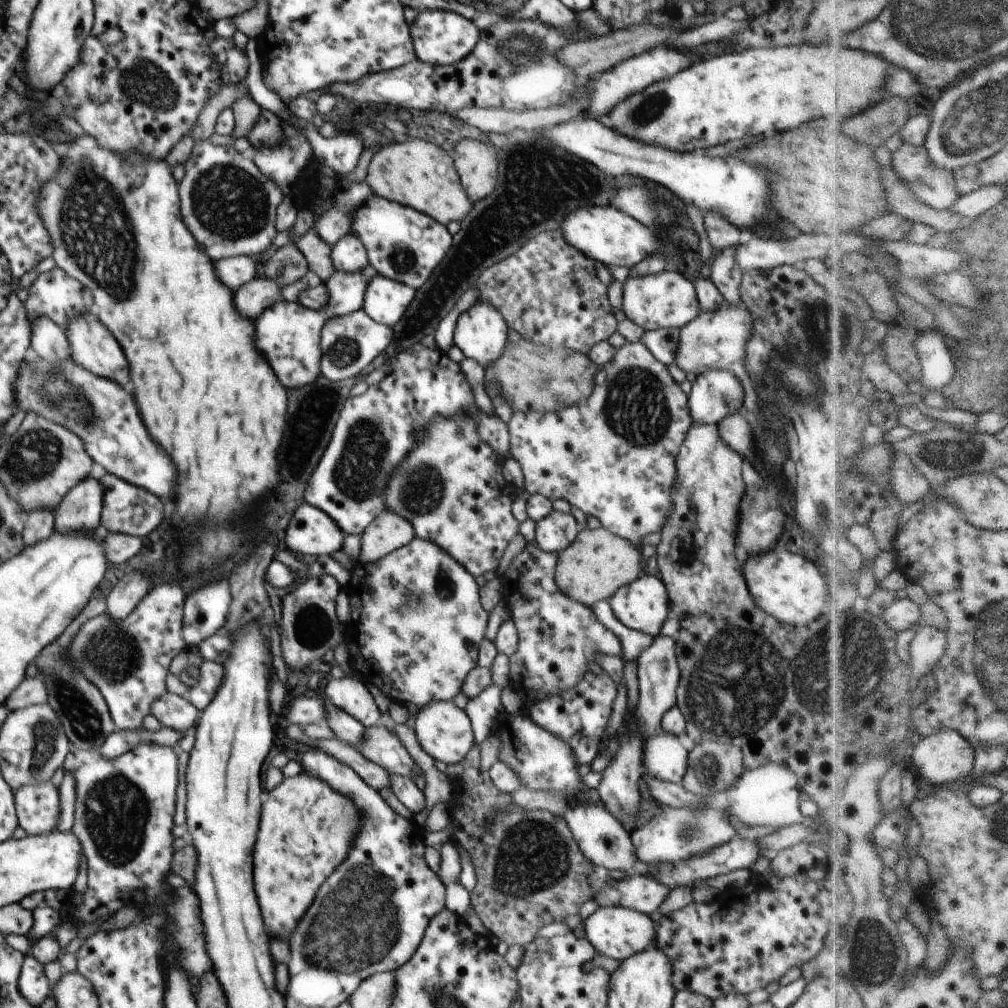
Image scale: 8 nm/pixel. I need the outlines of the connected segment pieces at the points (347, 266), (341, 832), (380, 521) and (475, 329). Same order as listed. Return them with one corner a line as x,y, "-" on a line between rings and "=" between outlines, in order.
350,232
331,248
331,257
335,270
343,273
355,273
369,265
366,247
=
304,771
292,778
286,778
280,786
268,792
268,800
262,804
258,842
254,846
254,884
262,918
274,938
290,938
300,918
314,902
318,889
347,857
351,840
360,824
359,818
360,812
353,801
332,790
323,780
=
385,510
361,534
362,563
373,563
406,546
415,537
413,526
404,517
=
480,301
459,316
453,344
466,357
488,368
496,362
509,341
508,328
502,313
494,305

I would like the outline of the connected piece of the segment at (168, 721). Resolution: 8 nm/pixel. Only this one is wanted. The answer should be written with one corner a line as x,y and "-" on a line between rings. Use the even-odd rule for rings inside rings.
168,691
152,701
149,712
149,714
154,715
162,727
184,732
188,732
196,726
201,713
186,698

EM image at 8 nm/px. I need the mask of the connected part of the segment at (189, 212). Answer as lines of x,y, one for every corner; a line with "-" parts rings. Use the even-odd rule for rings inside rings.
209,140
194,146
184,164
185,174
180,183
180,212
186,228
194,234
194,240
212,258
212,244
222,256
244,255
259,259
277,237
275,227
277,208
284,194
262,174
249,153
242,154
232,146
214,146

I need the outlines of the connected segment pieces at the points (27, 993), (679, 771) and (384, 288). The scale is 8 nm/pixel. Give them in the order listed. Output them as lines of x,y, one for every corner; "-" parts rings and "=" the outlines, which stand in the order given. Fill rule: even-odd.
30,953
24,956
19,978
19,991
32,1006
39,1007
50,994
50,983
44,975
44,965
=
662,726
658,727
657,733
649,736
649,739
645,742
643,751
643,766
648,776
659,781
674,783
676,786
680,785
687,772
689,752
686,751
675,734
667,733
=
376,274
364,295
364,312
376,322
393,327
404,316
416,291
397,280

